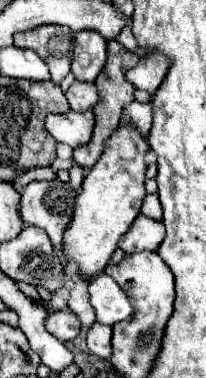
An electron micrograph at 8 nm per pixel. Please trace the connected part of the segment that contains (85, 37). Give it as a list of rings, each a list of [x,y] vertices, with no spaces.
[[[94,31],[76,33],[72,73],[78,81],[92,83],[106,63],[106,39]]]

